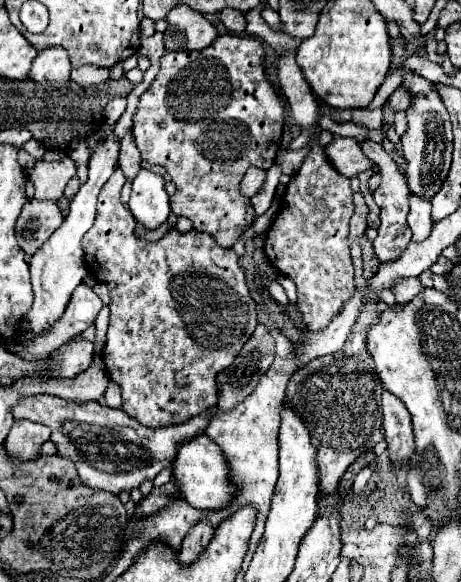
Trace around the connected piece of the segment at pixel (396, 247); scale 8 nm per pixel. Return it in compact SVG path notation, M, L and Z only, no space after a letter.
M364 139L360 141L360 147L362 151L380 167L380 173L382 173L382 183L380 187L374 191L374 201L376 205L382 209L380 213L380 227L378 227L378 237L374 239L374 251L378 255L380 261L394 261L400 257L400 253L408 247L408 243L412 241L412 231L408 227L408 183L406 183L406 177L398 171L398 165L392 161L392 157L388 157L388 153L384 153L382 145L372 141L372 139Z

